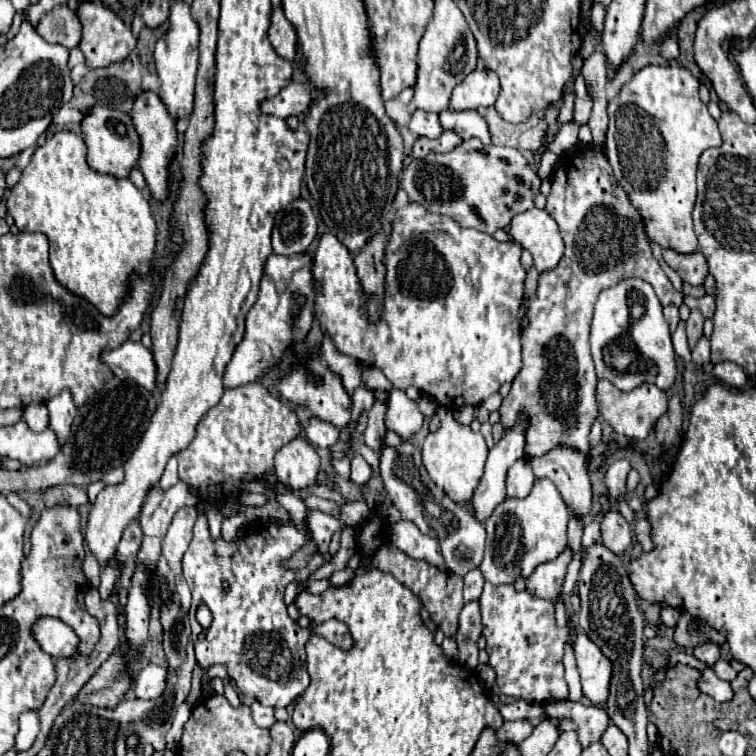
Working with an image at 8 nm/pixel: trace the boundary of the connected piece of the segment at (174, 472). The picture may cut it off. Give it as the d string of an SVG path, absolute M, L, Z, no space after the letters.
M172 457L168 461L168 465L166 465L166 469L164 469L164 475L158 481L158 487L162 491L166 491L166 489L170 489L176 483L178 483L178 461L176 461L176 457Z

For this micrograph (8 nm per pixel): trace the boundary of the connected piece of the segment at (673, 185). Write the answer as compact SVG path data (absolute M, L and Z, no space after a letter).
M676 61L666 67L648 65L608 103L610 125L604 153L614 177L642 215L650 239L684 255L698 251L692 229L698 159L704 149L722 143L718 123L700 101L698 87L698 79Z

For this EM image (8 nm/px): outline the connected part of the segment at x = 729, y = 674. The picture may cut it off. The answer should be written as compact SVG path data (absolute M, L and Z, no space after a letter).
M718 661L712 669L716 671L716 675L718 675L722 681L732 681L732 679L736 677L736 671L730 667L728 661Z

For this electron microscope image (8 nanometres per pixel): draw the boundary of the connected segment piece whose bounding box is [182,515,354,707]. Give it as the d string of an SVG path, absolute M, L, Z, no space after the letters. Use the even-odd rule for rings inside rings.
M206 515L198 517L194 525L194 539L182 559L184 579L192 591L192 643L196 647L196 659L204 669L214 663L224 663L228 667L228 677L244 695L254 697L268 707L288 707L310 683L304 651L310 635L334 633L334 639L340 637L342 645L346 645L344 649L350 649L354 639L346 623L338 619L320 623L312 629L302 629L286 611L286 585L306 579L312 571L324 565L322 555L312 555L304 569L292 571L284 567L284 561L288 561L306 543L306 537L292 525L276 523L258 525L256 537L256 541L212 541ZM224 581L228 581L228 593L224 591ZM200 603L204 603L212 613L212 625L206 631L196 631L196 607Z

